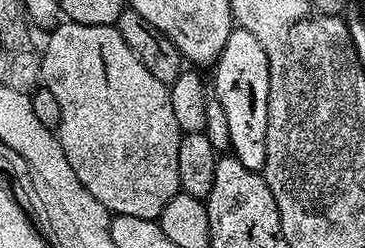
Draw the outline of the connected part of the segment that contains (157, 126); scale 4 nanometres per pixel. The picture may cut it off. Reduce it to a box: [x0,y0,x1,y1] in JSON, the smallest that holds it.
[40,20,181,219]

